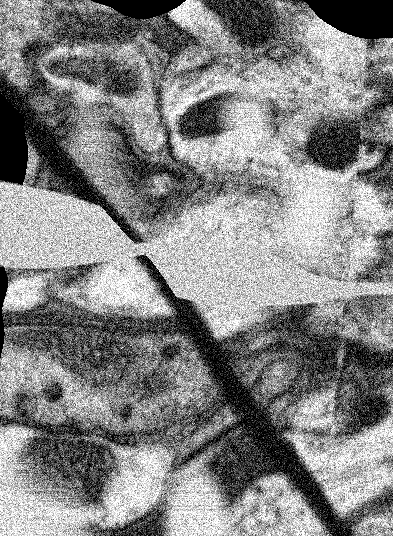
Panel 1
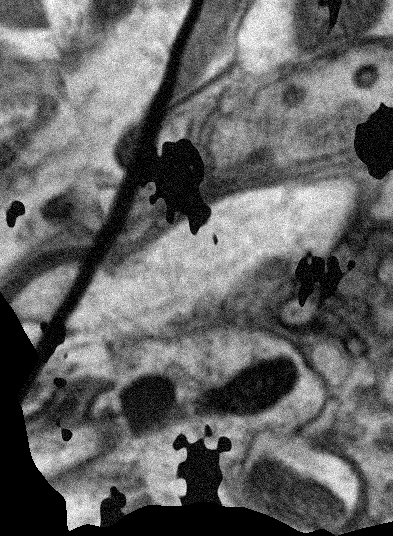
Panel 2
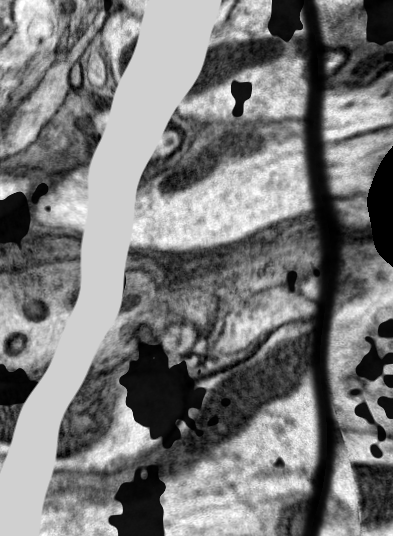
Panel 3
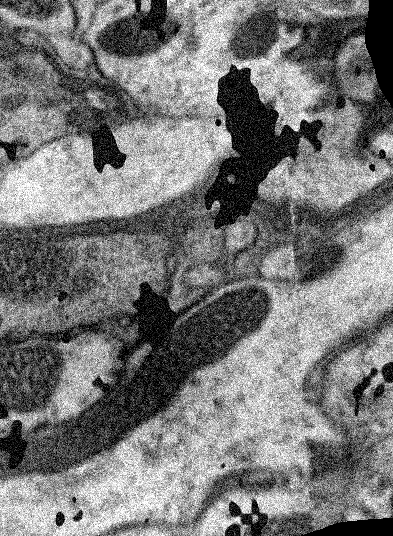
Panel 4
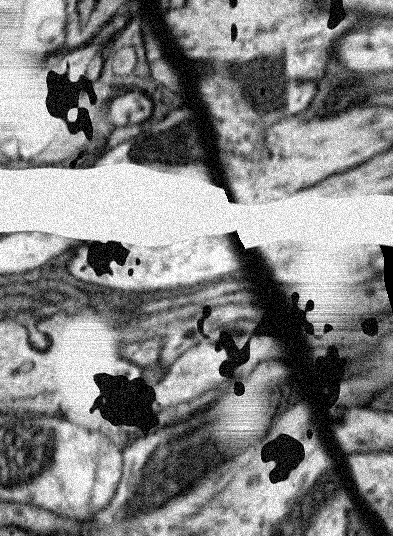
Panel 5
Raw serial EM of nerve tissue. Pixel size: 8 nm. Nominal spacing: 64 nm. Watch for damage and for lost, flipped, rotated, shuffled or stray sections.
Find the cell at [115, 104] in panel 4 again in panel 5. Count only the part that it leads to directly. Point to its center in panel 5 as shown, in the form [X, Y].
[131, 108]

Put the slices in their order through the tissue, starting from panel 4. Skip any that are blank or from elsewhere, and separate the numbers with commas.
4, 1, 2, 3, 5

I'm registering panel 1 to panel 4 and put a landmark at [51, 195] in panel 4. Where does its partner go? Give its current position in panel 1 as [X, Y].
[136, 288]

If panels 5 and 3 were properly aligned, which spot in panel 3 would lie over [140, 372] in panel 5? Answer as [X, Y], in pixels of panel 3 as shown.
[193, 325]

